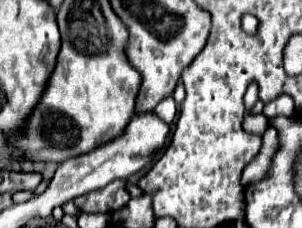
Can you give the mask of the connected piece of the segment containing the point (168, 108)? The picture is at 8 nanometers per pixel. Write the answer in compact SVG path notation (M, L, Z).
M173 95L165 97L165 101L163 101L163 103L159 103L159 105L155 107L155 113L157 113L165 123L171 123L171 121L173 121L173 117L175 117L175 113L177 113L177 105L175 105Z

